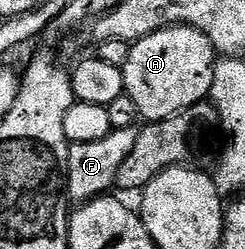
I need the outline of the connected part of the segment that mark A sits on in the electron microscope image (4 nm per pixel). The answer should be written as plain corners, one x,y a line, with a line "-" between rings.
173,25
131,45
129,59
121,67
123,87
137,103
144,122
160,121
210,98
216,60
215,49
201,31
189,25

